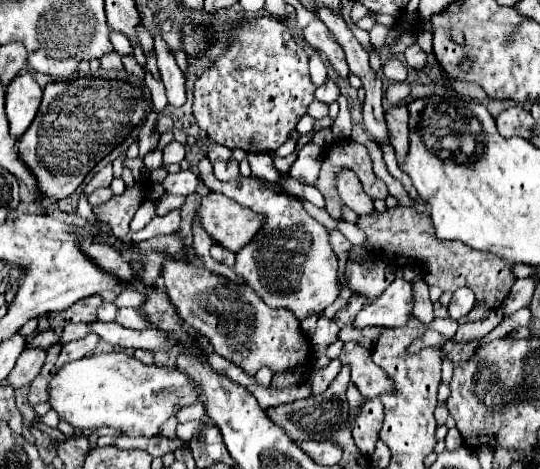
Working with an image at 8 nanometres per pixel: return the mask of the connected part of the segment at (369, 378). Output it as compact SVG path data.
M347 341L339 355L343 365L351 367L351 383L365 395L365 397L379 397L383 391L391 391L391 381L371 363L369 349L365 349L357 341Z

